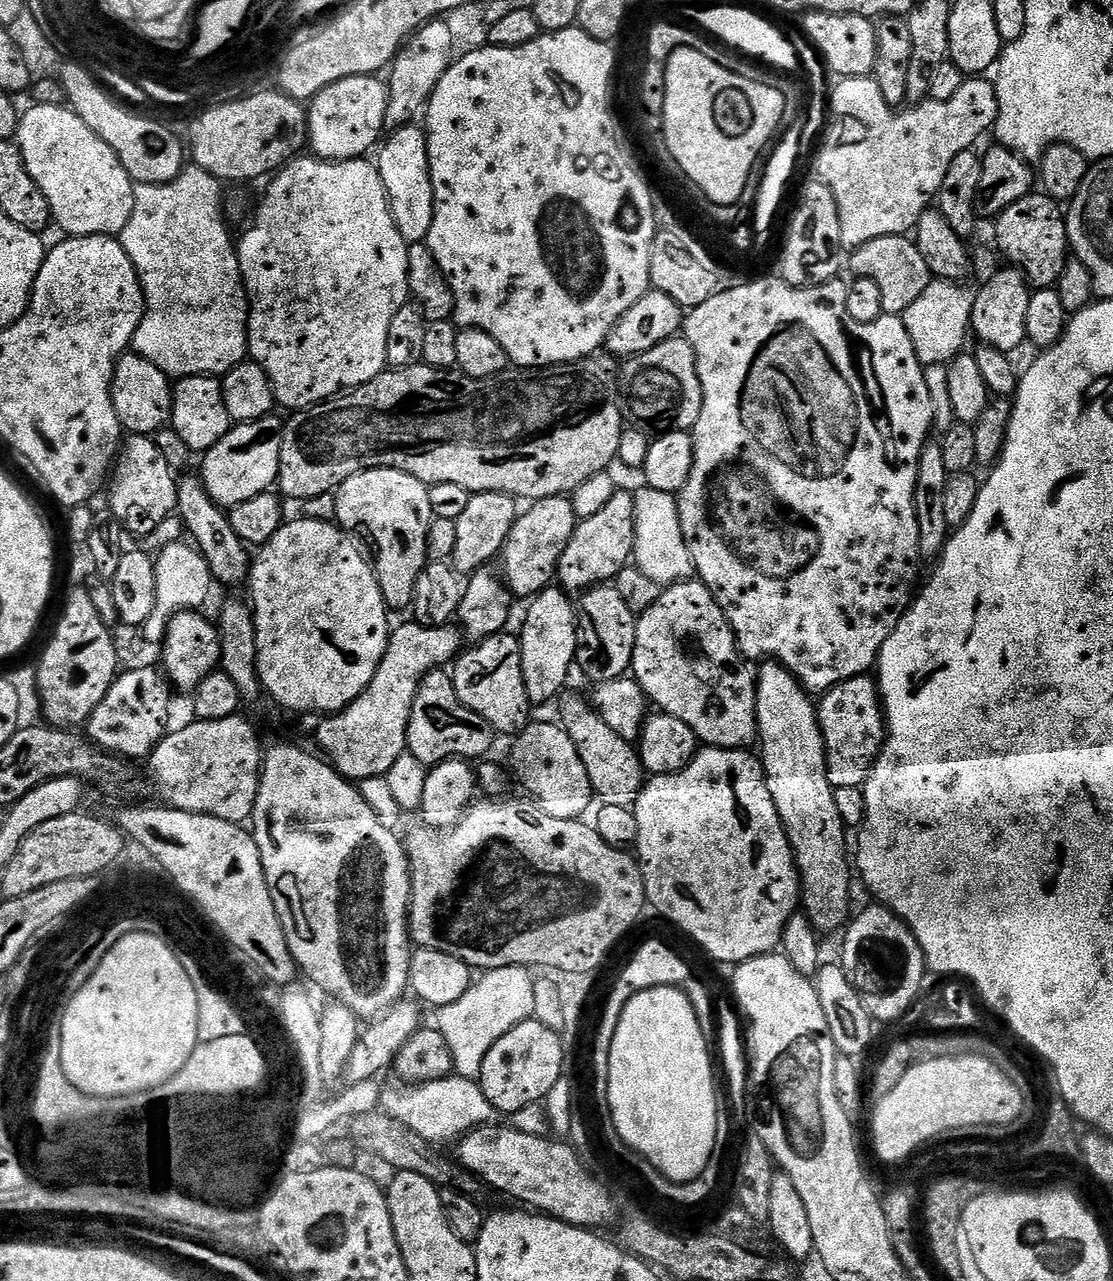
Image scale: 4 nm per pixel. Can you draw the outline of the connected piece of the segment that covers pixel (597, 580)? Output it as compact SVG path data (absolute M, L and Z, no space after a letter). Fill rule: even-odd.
M618 490L614 498L610 498L610 502L606 502L598 514L594 514L594 518L577 523L556 567L559 587L568 594L580 594L595 585L615 581L619 572L630 564L635 550L636 498L631 491Z

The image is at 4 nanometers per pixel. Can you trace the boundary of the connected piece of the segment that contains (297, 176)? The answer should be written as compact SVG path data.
M301 155L283 165L271 177L272 185L260 204L260 209L251 217L252 225L238 240L240 257L240 273L244 279L244 291L250 301L248 306L248 356L255 363L264 367L268 380L272 383L272 393L276 395L276 403L282 409L296 408L307 410L314 404L323 404L334 396L360 388L366 382L378 378L388 368L388 335L394 318L409 303L408 290L408 249L410 245L398 234L398 226L392 217L388 205L388 195L380 177L380 169L375 163L367 164L367 159L331 161L317 158L315 155Z

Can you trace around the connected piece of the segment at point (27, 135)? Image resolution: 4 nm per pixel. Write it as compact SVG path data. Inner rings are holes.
M33 103L32 109L20 117L20 125L16 128L15 141L20 145L20 153L26 162L26 170L30 178L46 194L50 202L52 219L55 227L60 227L64 234L73 236L116 236L130 222L130 214L134 210L134 181L122 162L114 154L112 147L82 118L77 112L64 104L44 105Z

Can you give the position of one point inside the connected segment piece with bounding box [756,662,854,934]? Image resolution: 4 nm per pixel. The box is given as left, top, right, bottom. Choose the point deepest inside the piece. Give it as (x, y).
(788, 725)

